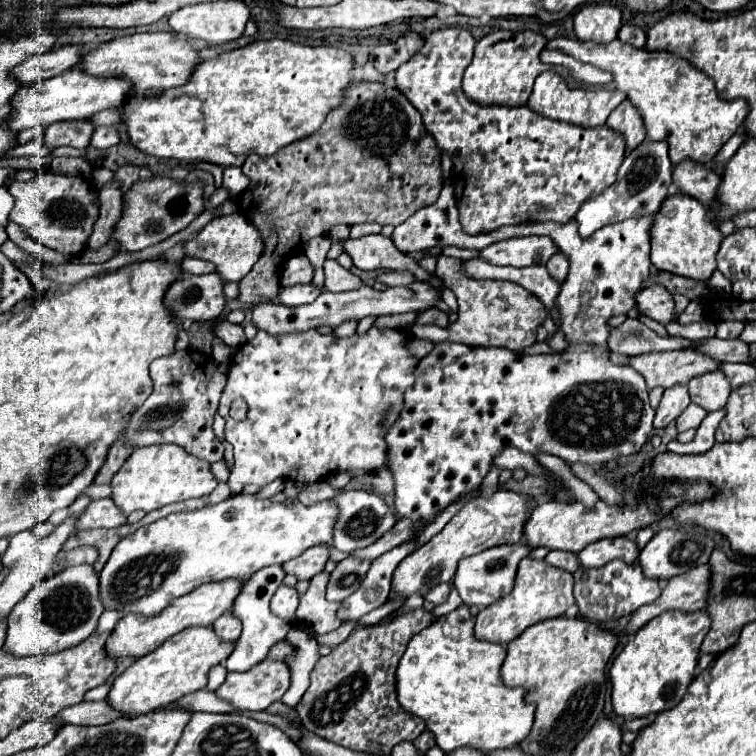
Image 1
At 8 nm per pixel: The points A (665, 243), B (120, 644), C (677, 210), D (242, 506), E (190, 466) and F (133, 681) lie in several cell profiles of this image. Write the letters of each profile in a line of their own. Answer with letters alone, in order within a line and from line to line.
A C
B
D
E
F

